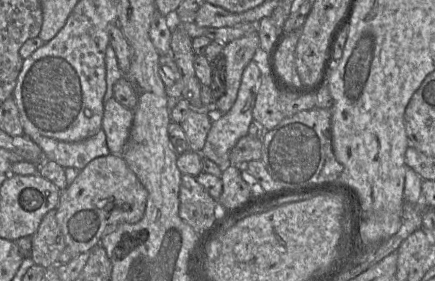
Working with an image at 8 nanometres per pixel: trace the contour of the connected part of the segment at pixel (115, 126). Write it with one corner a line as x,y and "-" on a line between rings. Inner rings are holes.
114,97
105,102
102,118
102,130
104,130
106,134
106,143
110,154
122,155
124,146
130,134
132,123
133,110
127,109
126,107
118,103

